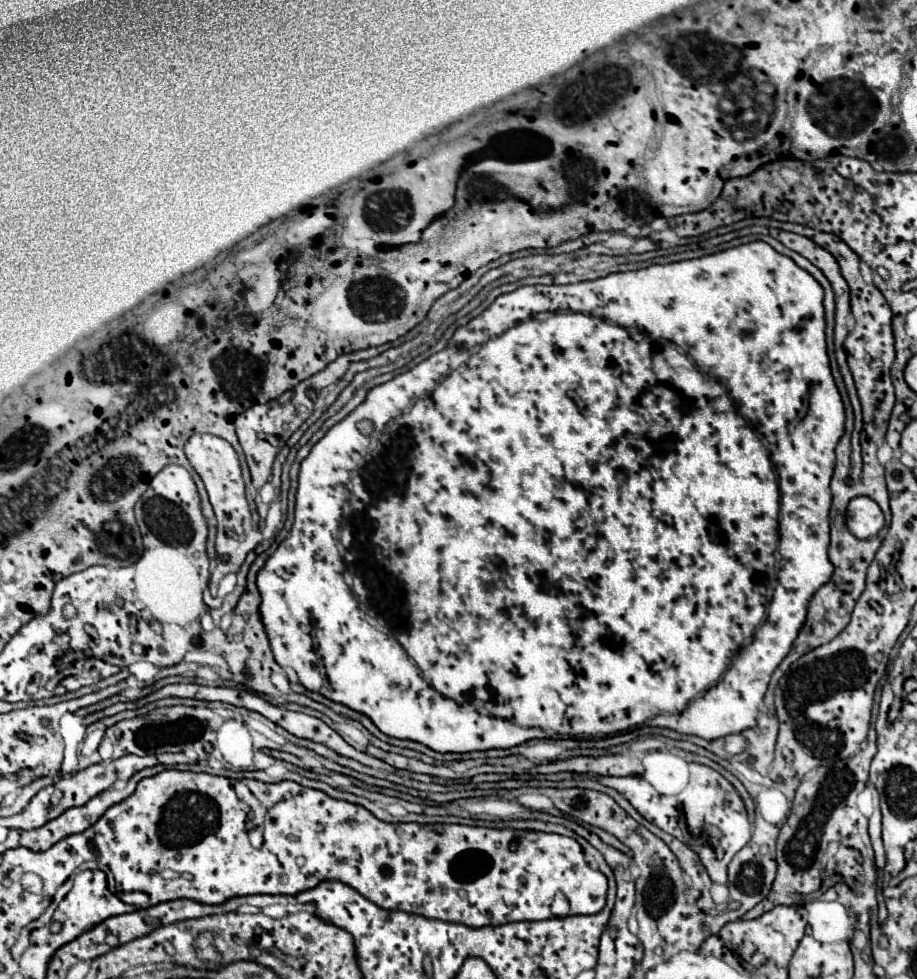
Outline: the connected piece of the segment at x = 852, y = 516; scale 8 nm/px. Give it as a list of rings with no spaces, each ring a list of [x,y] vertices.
[[[855,497],[847,507],[847,529],[859,539],[869,539],[885,525],[883,511],[869,497]]]

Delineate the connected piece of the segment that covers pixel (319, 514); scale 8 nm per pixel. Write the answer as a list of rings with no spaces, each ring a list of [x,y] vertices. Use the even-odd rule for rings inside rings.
[[[753,241],[753,243],[747,243],[747,245],[739,245],[739,247],[731,247],[731,249],[727,249],[727,251],[721,251],[721,252],[718,252],[718,253],[713,253],[713,254],[711,254],[711,255],[705,255],[705,256],[703,256],[703,257],[699,257],[699,259],[691,259],[691,261],[679,261],[679,263],[669,263],[669,265],[651,265],[651,267],[647,267],[647,269],[639,269],[639,271],[627,271],[627,273],[613,273],[613,275],[607,275],[607,277],[601,277],[601,279],[595,279],[595,281],[581,281],[581,283],[573,283],[573,285],[555,285],[555,283],[553,283],[553,285],[535,285],[535,287],[519,287],[519,289],[517,289],[517,291],[513,291],[513,293],[507,293],[507,295],[499,295],[499,297],[497,297],[497,299],[495,299],[495,301],[493,301],[493,305],[491,305],[491,307],[489,307],[489,309],[485,309],[485,311],[483,311],[483,313],[481,313],[481,315],[479,315],[479,317],[475,317],[475,319],[471,319],[471,321],[469,321],[469,323],[467,323],[467,325],[465,325],[465,327],[459,327],[459,329],[457,329],[457,331],[455,331],[455,335],[453,335],[453,337],[451,337],[451,341],[449,341],[449,343],[447,343],[447,347],[445,347],[445,349],[443,349],[443,351],[441,351],[441,353],[435,353],[435,355],[431,355],[431,357],[429,357],[429,359],[425,359],[425,361],[423,361],[423,363],[419,363],[419,365],[417,365],[417,367],[413,367],[413,369],[411,369],[411,371],[405,371],[405,373],[401,373],[401,375],[397,375],[397,377],[393,377],[393,379],[391,379],[391,381],[387,381],[387,383],[383,383],[383,385],[377,385],[377,387],[373,387],[373,389],[371,389],[371,391],[369,391],[369,393],[367,393],[367,397],[365,397],[365,399],[363,399],[363,403],[361,403],[361,405],[359,405],[359,407],[357,407],[357,409],[355,409],[355,411],[351,411],[351,413],[349,413],[349,415],[347,415],[347,417],[345,417],[345,419],[343,419],[343,421],[339,421],[339,423],[337,423],[337,425],[335,425],[335,427],[331,427],[331,429],[329,429],[329,431],[327,431],[327,433],[325,433],[325,437],[323,437],[323,439],[319,439],[319,441],[317,441],[317,443],[315,443],[315,445],[313,445],[313,449],[311,449],[311,453],[309,453],[309,455],[307,455],[307,457],[305,457],[305,459],[303,459],[303,463],[301,463],[301,471],[299,471],[299,487],[297,487],[297,493],[296,493],[296,496],[295,496],[295,519],[293,519],[293,529],[291,529],[291,533],[289,533],[289,537],[287,537],[287,539],[285,539],[285,541],[283,541],[283,543],[281,543],[281,545],[279,545],[279,547],[277,547],[277,551],[275,551],[275,553],[273,553],[273,555],[271,555],[271,557],[269,557],[269,559],[267,559],[267,563],[265,563],[265,567],[263,567],[263,569],[261,569],[261,571],[259,571],[259,575],[257,575],[257,589],[259,589],[259,593],[261,593],[261,607],[259,607],[259,609],[261,609],[261,617],[263,617],[263,623],[265,623],[265,629],[267,629],[267,635],[269,635],[269,641],[271,641],[271,649],[273,649],[273,655],[275,655],[275,661],[277,661],[277,663],[279,663],[279,665],[281,665],[281,667],[291,667],[291,669],[295,669],[295,673],[297,673],[297,675],[299,675],[299,681],[301,681],[301,685],[303,685],[303,687],[307,687],[307,689],[309,689],[309,691],[315,691],[315,693],[321,693],[321,695],[325,695],[325,697],[327,697],[327,699],[333,699],[333,701],[337,701],[337,703],[343,703],[343,705],[347,705],[347,707],[351,707],[351,709],[355,709],[355,711],[359,711],[359,713],[363,713],[363,715],[367,715],[367,717],[369,717],[369,719],[371,719],[371,721],[373,721],[373,723],[375,723],[375,725],[377,725],[377,727],[379,727],[379,729],[381,729],[381,731],[383,731],[383,733],[385,733],[385,735],[389,735],[389,737],[397,737],[397,739],[411,739],[411,741],[419,741],[419,743],[423,743],[423,745],[427,745],[427,747],[431,747],[431,749],[433,749],[433,751],[436,751],[436,752],[439,752],[439,753],[449,753],[449,752],[451,752],[451,753],[467,753],[467,752],[473,752],[473,751],[485,751],[485,750],[489,750],[489,749],[509,749],[509,747],[515,747],[515,745],[521,745],[521,743],[525,743],[525,741],[531,741],[531,739],[543,739],[543,737],[551,737],[551,739],[569,739],[569,737],[603,737],[603,735],[615,735],[615,733],[621,733],[621,731],[629,731],[629,729],[633,729],[633,727],[637,727],[637,725],[643,725],[643,723],[645,723],[645,721],[649,721],[649,719],[653,719],[653,717],[657,717],[657,715],[661,715],[661,713],[669,713],[669,715],[667,715],[667,721],[659,721],[659,725],[657,725],[657,723],[655,723],[655,727],[669,727],[669,729],[675,729],[675,731],[679,731],[679,733],[689,733],[689,735],[697,735],[697,737],[703,737],[703,739],[707,739],[707,741],[711,741],[711,739],[719,739],[719,737],[725,737],[725,735],[731,735],[731,733],[741,733],[741,731],[745,731],[745,729],[753,729],[753,727],[755,727],[755,725],[757,725],[757,709],[759,709],[759,703],[761,703],[761,701],[763,701],[763,697],[765,697],[765,691],[767,691],[767,685],[769,685],[769,679],[771,679],[771,675],[773,675],[773,671],[775,671],[775,669],[777,669],[777,667],[779,667],[779,663],[781,663],[781,661],[783,661],[783,659],[785,659],[785,657],[787,657],[787,653],[789,653],[789,649],[791,649],[791,645],[793,645],[793,641],[795,641],[795,637],[797,637],[797,633],[799,633],[799,629],[801,629],[801,627],[803,627],[803,623],[805,623],[805,617],[807,617],[807,605],[809,605],[809,601],[811,601],[811,597],[813,597],[813,595],[815,595],[815,591],[817,591],[817,589],[819,589],[819,587],[821,587],[821,585],[825,585],[825,583],[827,583],[827,581],[829,581],[829,579],[831,579],[831,573],[833,573],[833,569],[831,569],[831,561],[829,561],[829,557],[827,557],[827,549],[829,549],[829,509],[831,509],[831,489],[829,489],[829,481],[831,481],[831,475],[833,475],[833,465],[835,465],[835,445],[837,445],[837,441],[839,441],[839,439],[841,439],[841,435],[843,435],[843,431],[845,431],[845,411],[843,411],[843,403],[841,403],[841,395],[839,395],[839,391],[837,391],[837,387],[835,387],[835,381],[833,381],[833,375],[831,375],[831,367],[829,367],[829,357],[827,357],[827,345],[825,345],[825,309],[823,309],[823,287],[821,287],[821,285],[819,285],[819,283],[817,283],[817,281],[815,281],[815,279],[813,279],[813,277],[811,277],[811,275],[809,275],[809,273],[807,273],[807,271],[803,271],[803,269],[801,269],[801,267],[797,267],[797,265],[795,265],[795,263],[793,263],[793,261],[791,261],[791,259],[789,259],[789,257],[785,257],[785,255],[781,255],[781,253],[777,253],[777,251],[775,251],[775,249],[773,249],[773,247],[771,247],[771,245],[767,245],[767,243],[763,243],[763,241]],[[543,311],[557,311],[557,313],[555,313],[555,315],[551,315],[551,317],[547,317],[547,319],[543,319],[543,321],[539,321],[539,319],[535,319],[535,315],[537,315],[537,313],[543,313]],[[629,329],[633,329],[633,331],[639,331],[639,333],[641,333],[641,335],[645,335],[645,339],[639,339],[639,341],[633,341],[633,337],[631,337],[631,333],[629,333]],[[675,347],[681,347],[681,349],[683,349],[683,351],[685,351],[685,355],[689,355],[689,357],[691,357],[691,359],[689,359],[689,357],[685,357],[685,355],[683,355],[683,353],[679,353],[679,351],[677,351],[677,349],[675,349]],[[447,349],[451,349],[451,353],[467,353],[467,355],[469,355],[469,359],[467,359],[467,361],[465,361],[465,363],[463,363],[463,365],[459,365],[459,367],[457,367],[457,369],[453,369],[453,371],[451,371],[451,369],[449,369],[449,363],[447,363],[447,355],[449,355],[449,351],[447,351]],[[359,421],[371,421],[371,423],[373,423],[373,431],[371,431],[371,433],[369,433],[369,435],[363,435],[363,433],[361,433],[361,431],[359,431],[359,429],[357,429],[357,423],[359,423]],[[753,429],[757,429],[757,431],[759,431],[759,433],[761,433],[761,435],[763,435],[763,437],[765,437],[765,439],[767,439],[767,441],[769,441],[769,451],[767,451],[767,449],[765,449],[765,447],[763,447],[763,443],[761,443],[761,441],[759,441],[759,437],[757,437],[757,435],[755,435],[755,431],[753,431]],[[357,485],[361,485],[361,491],[363,491],[363,495],[365,495],[365,499],[363,499],[363,497],[357,497]],[[365,501],[367,501],[367,511],[369,511],[369,519],[371,519],[371,523],[373,523],[373,527],[375,527],[375,531],[377,531],[377,533],[379,533],[379,539],[381,539],[381,557],[369,557],[369,521],[367,521],[367,513],[365,513]],[[339,525],[341,525],[341,527],[343,527],[343,529],[345,529],[345,531],[347,531],[347,533],[349,533],[349,535],[351,535],[351,537],[349,537],[349,543],[347,543],[347,547],[345,547],[345,549],[347,549],[347,553],[349,553],[349,555],[347,555],[347,557],[351,557],[351,559],[353,559],[353,567],[355,567],[355,575],[357,575],[357,577],[359,577],[359,579],[361,579],[361,581],[363,581],[363,585],[365,585],[365,587],[367,587],[367,591],[369,591],[369,599],[371,599],[371,601],[369,601],[369,603],[371,603],[371,607],[373,607],[373,609],[375,609],[375,611],[377,611],[377,615],[381,615],[381,617],[383,617],[383,619],[385,619],[385,623],[387,623],[387,627],[389,627],[389,631],[391,631],[391,633],[393,633],[393,635],[395,635],[395,637],[393,637],[393,635],[387,635],[387,633],[381,633],[381,631],[377,631],[377,629],[375,629],[375,627],[371,627],[371,625],[369,625],[369,623],[367,623],[367,621],[365,621],[365,615],[363,615],[363,611],[361,611],[361,607],[359,607],[359,603],[357,603],[357,601],[355,601],[355,597],[353,597],[353,593],[351,593],[351,589],[349,589],[349,587],[347,587],[347,583],[345,583],[345,581],[343,581],[343,571],[345,571],[345,565],[343,565],[343,561],[341,561],[341,557],[339,557]],[[775,553],[779,553],[779,557],[783,557],[783,559],[781,559],[781,569],[779,569],[779,571],[777,571],[777,575],[775,575]],[[685,603],[687,603],[687,607],[691,607],[691,611],[687,611],[687,615],[691,615],[691,617],[689,617],[689,619],[693,619],[693,621],[691,621],[691,623],[693,623],[693,627],[691,627],[691,631],[689,631],[689,629],[685,629],[685,631],[675,631],[675,621],[677,621],[677,611],[679,611],[679,615],[681,615],[681,607],[683,607],[683,605],[685,605]],[[697,685],[715,685],[715,687],[711,687],[711,689],[707,689],[707,691],[703,691],[703,693],[701,693],[701,691],[697,691]],[[473,691],[477,691],[477,695],[479,695],[479,699],[473,699],[473,703],[471,703],[471,693],[473,693]],[[483,695],[485,695],[485,697],[487,697],[487,699],[489,699],[489,701],[493,701],[493,703],[495,703],[495,713],[489,713],[489,711],[487,711],[487,709],[485,709],[485,703],[483,703]]]

